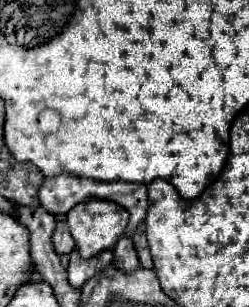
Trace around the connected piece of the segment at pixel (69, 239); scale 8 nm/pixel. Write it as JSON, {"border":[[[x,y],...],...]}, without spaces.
{"border":[[[57,222],[57,228],[55,228],[51,240],[53,240],[57,254],[69,254],[75,248],[75,242],[73,242],[73,236],[69,234],[67,222]]]}

